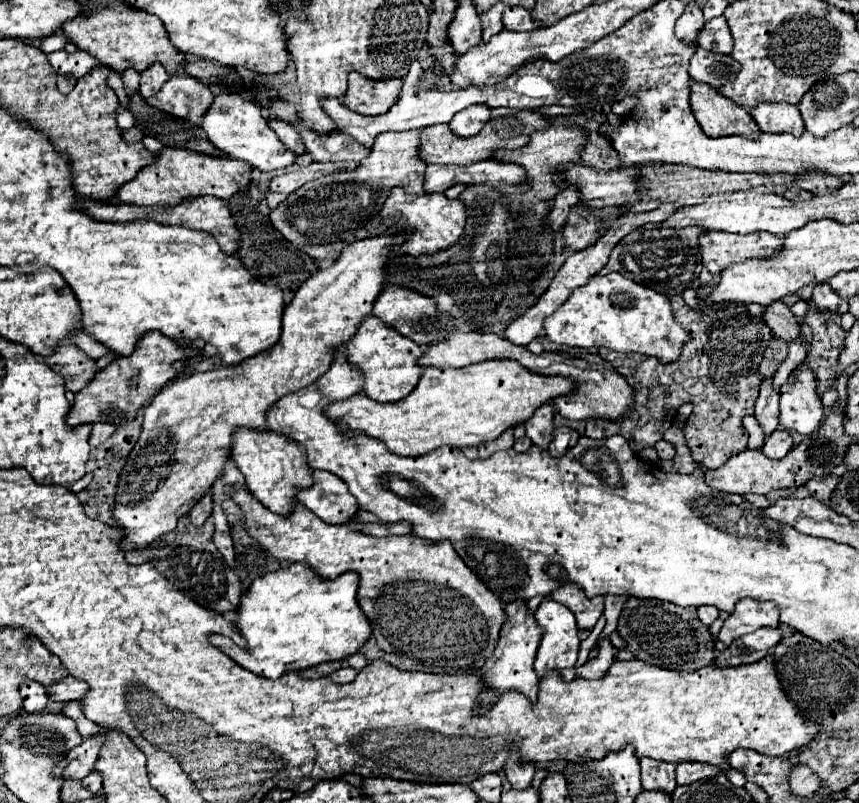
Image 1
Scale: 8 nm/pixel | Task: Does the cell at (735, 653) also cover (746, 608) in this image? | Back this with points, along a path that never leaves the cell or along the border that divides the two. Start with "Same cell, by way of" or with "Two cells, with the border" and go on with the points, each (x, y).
Two cells, with the border (728, 646), (731, 645), (731, 643), (734, 643), (735, 639), (740, 639), (743, 635), (753, 633), (753, 631), (758, 631), (763, 627), (779, 628)

